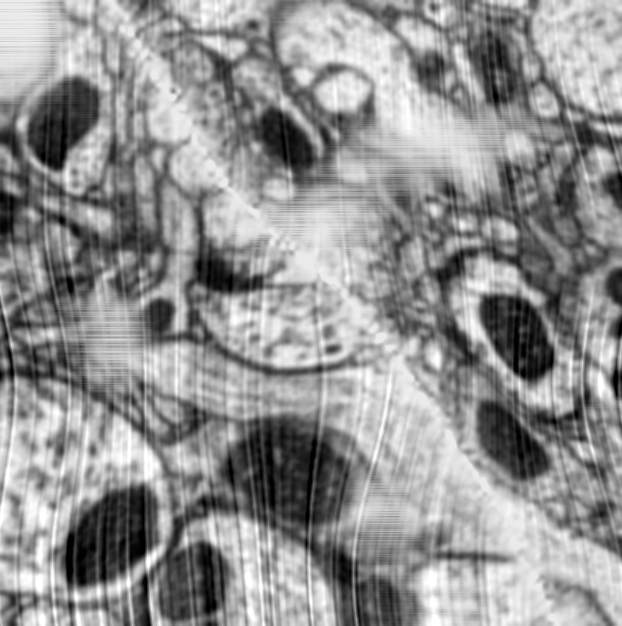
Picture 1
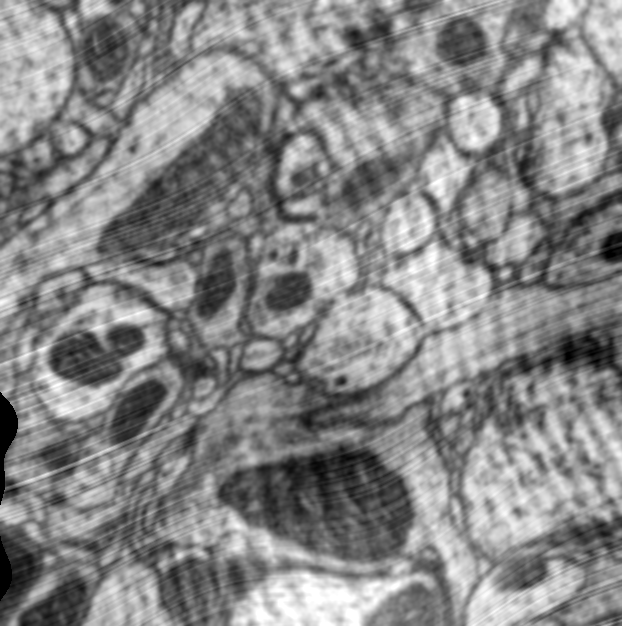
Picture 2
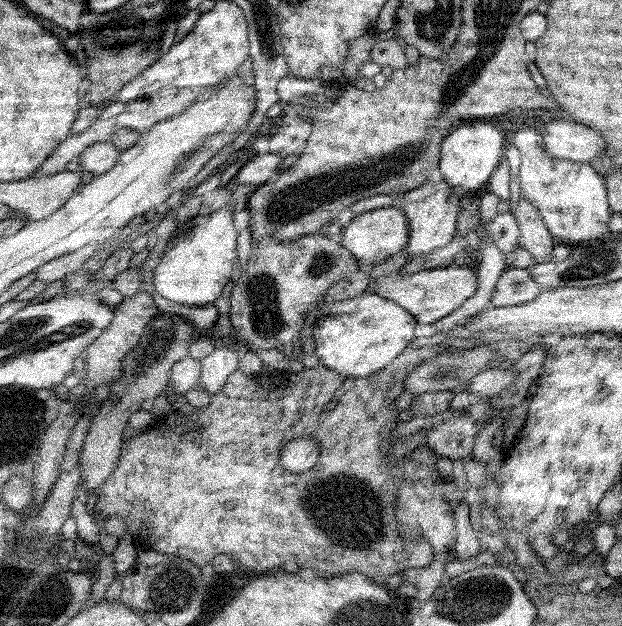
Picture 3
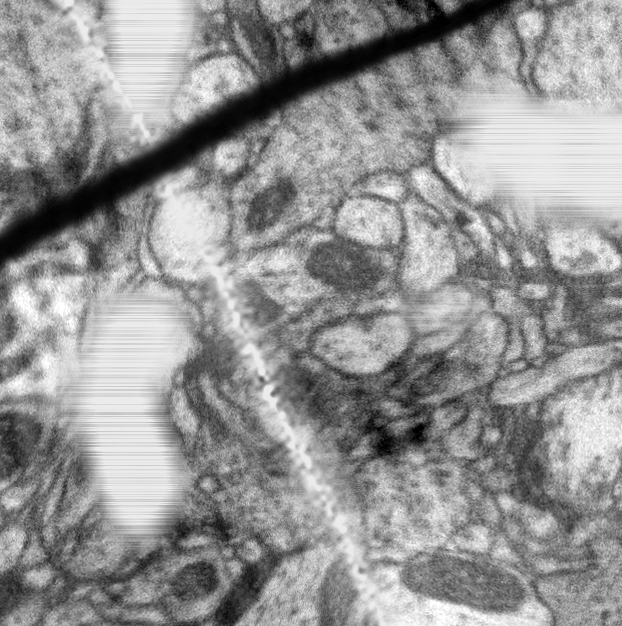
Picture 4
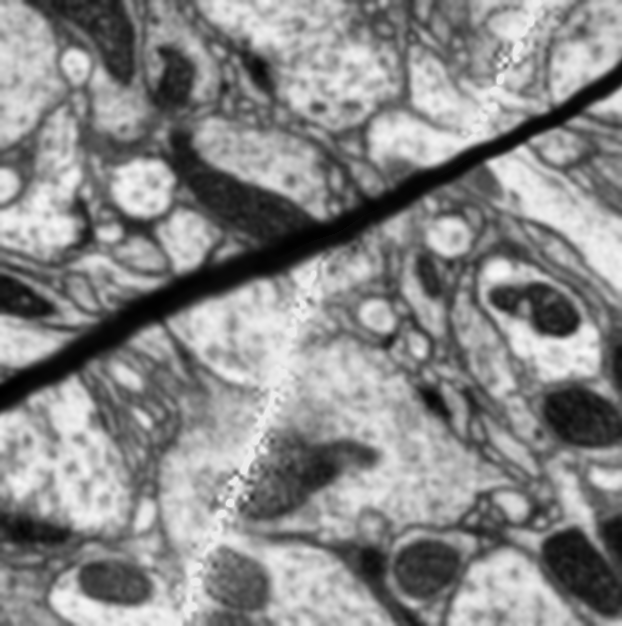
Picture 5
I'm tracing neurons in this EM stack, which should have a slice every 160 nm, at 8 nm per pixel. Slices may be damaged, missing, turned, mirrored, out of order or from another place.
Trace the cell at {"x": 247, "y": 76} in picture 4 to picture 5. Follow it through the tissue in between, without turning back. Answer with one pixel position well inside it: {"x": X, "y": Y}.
{"x": 430, "y": 90}

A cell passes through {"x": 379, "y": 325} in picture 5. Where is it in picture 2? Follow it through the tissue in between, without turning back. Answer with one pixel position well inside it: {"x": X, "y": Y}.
{"x": 259, "y": 355}

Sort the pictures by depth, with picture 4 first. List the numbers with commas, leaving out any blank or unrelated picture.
4, 3, 5, 2, 1

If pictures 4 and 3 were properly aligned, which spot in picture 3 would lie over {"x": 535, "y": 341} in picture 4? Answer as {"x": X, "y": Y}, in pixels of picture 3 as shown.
{"x": 541, "y": 327}

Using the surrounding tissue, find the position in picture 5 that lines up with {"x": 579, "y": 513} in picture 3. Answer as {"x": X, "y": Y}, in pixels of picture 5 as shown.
{"x": 25, "y": 490}

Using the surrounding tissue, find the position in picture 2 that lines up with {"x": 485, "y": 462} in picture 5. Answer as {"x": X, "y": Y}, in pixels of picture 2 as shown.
{"x": 138, "y": 496}

